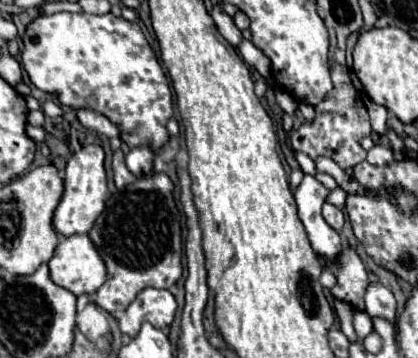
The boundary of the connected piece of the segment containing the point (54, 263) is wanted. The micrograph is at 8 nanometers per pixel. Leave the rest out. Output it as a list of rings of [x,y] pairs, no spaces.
[[[89,235],[63,237],[49,261],[51,279],[73,295],[93,295],[105,283],[105,263]]]

